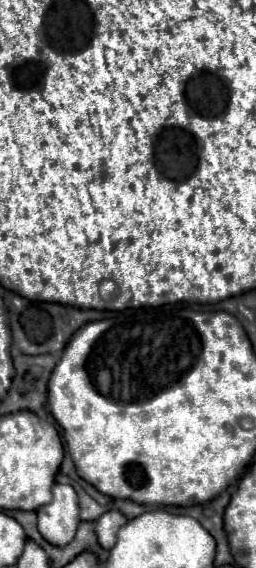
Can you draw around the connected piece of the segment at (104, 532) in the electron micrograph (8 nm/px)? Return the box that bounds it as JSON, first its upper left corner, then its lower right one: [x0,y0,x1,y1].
[96,511,126,549]

